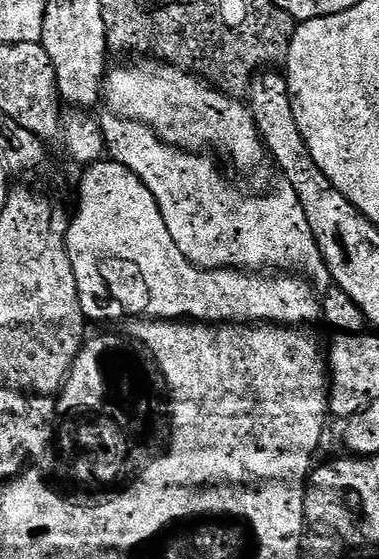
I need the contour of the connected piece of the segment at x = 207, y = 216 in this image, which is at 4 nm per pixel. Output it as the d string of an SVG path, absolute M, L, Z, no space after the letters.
M109 111L103 114L100 124L109 160L132 171L141 179L144 187L148 187L152 199L156 201L156 207L160 209L164 227L168 227L168 235L172 235L172 243L180 247L180 251L192 264L207 269L245 267L250 271L258 271L263 268L261 265L282 267L285 266L282 265L285 261L294 261L297 257L318 257L318 244L312 235L312 227L308 227L304 207L300 207L300 199L296 199L296 191L292 191L290 185L279 184L279 189L274 189L263 197L245 197L218 174L218 169L209 161L209 156L173 149L139 121L129 121Z

